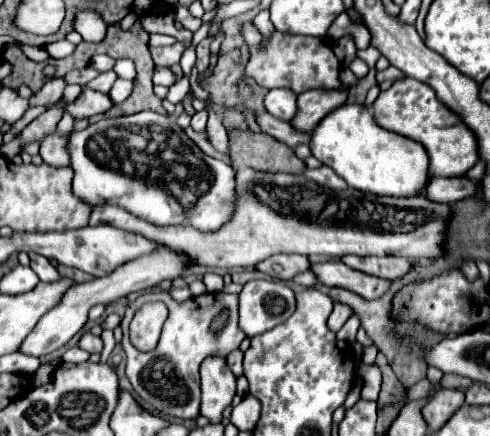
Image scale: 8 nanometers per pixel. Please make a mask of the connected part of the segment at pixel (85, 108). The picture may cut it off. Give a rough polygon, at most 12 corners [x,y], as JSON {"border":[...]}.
{"border":[[82,89],[66,107],[78,121],[104,113],[112,101],[104,93]]}

